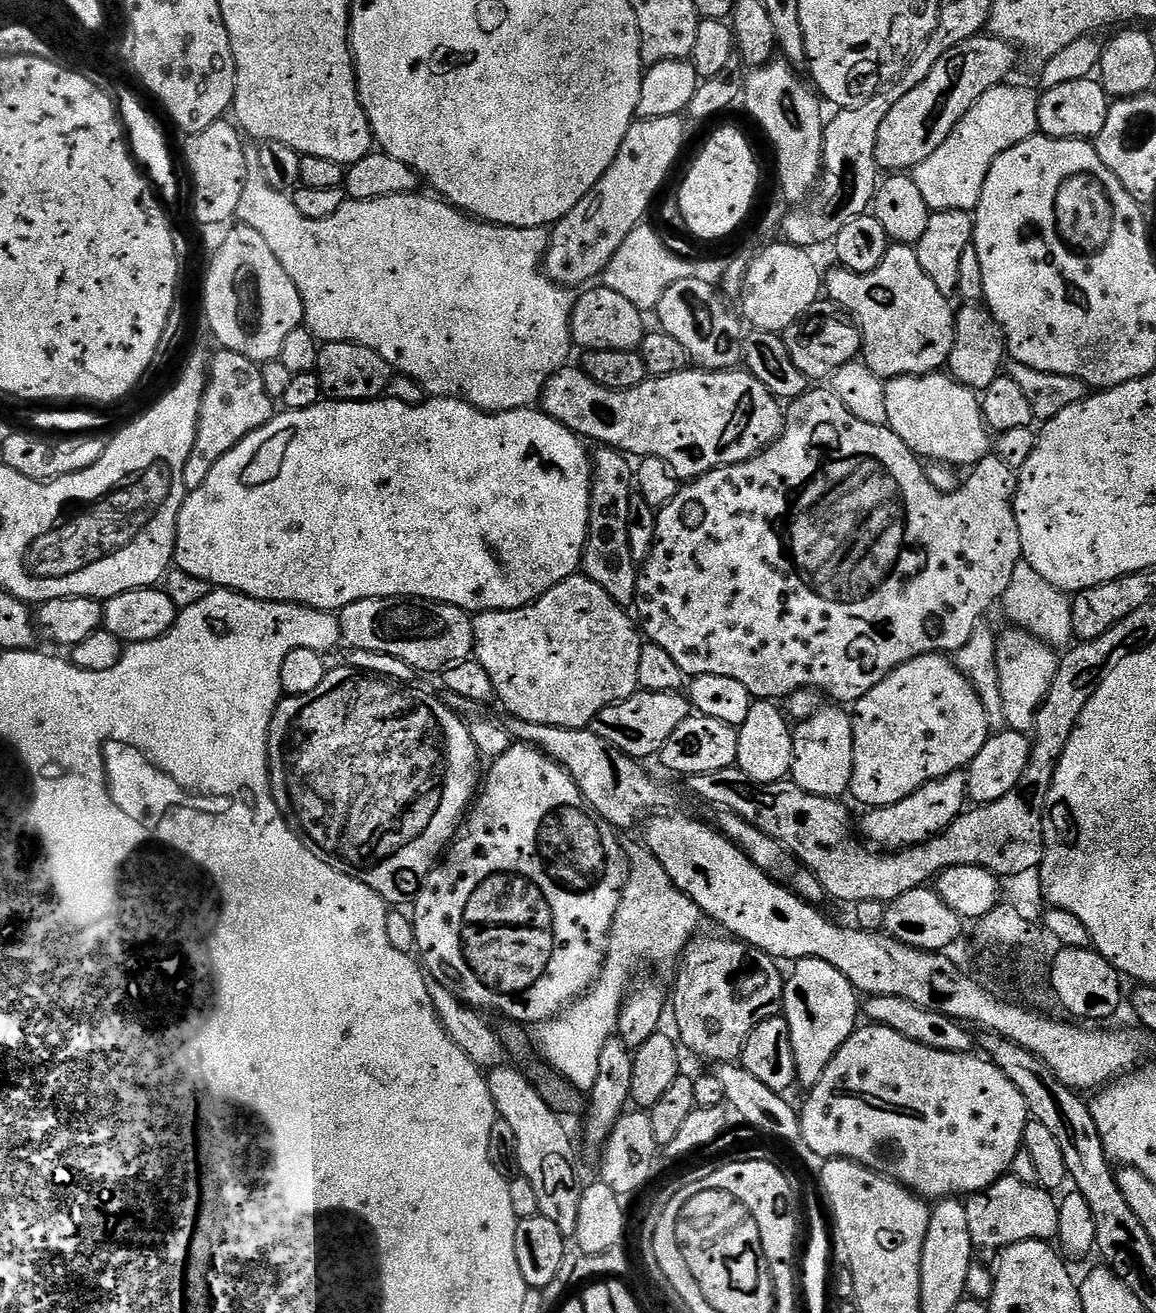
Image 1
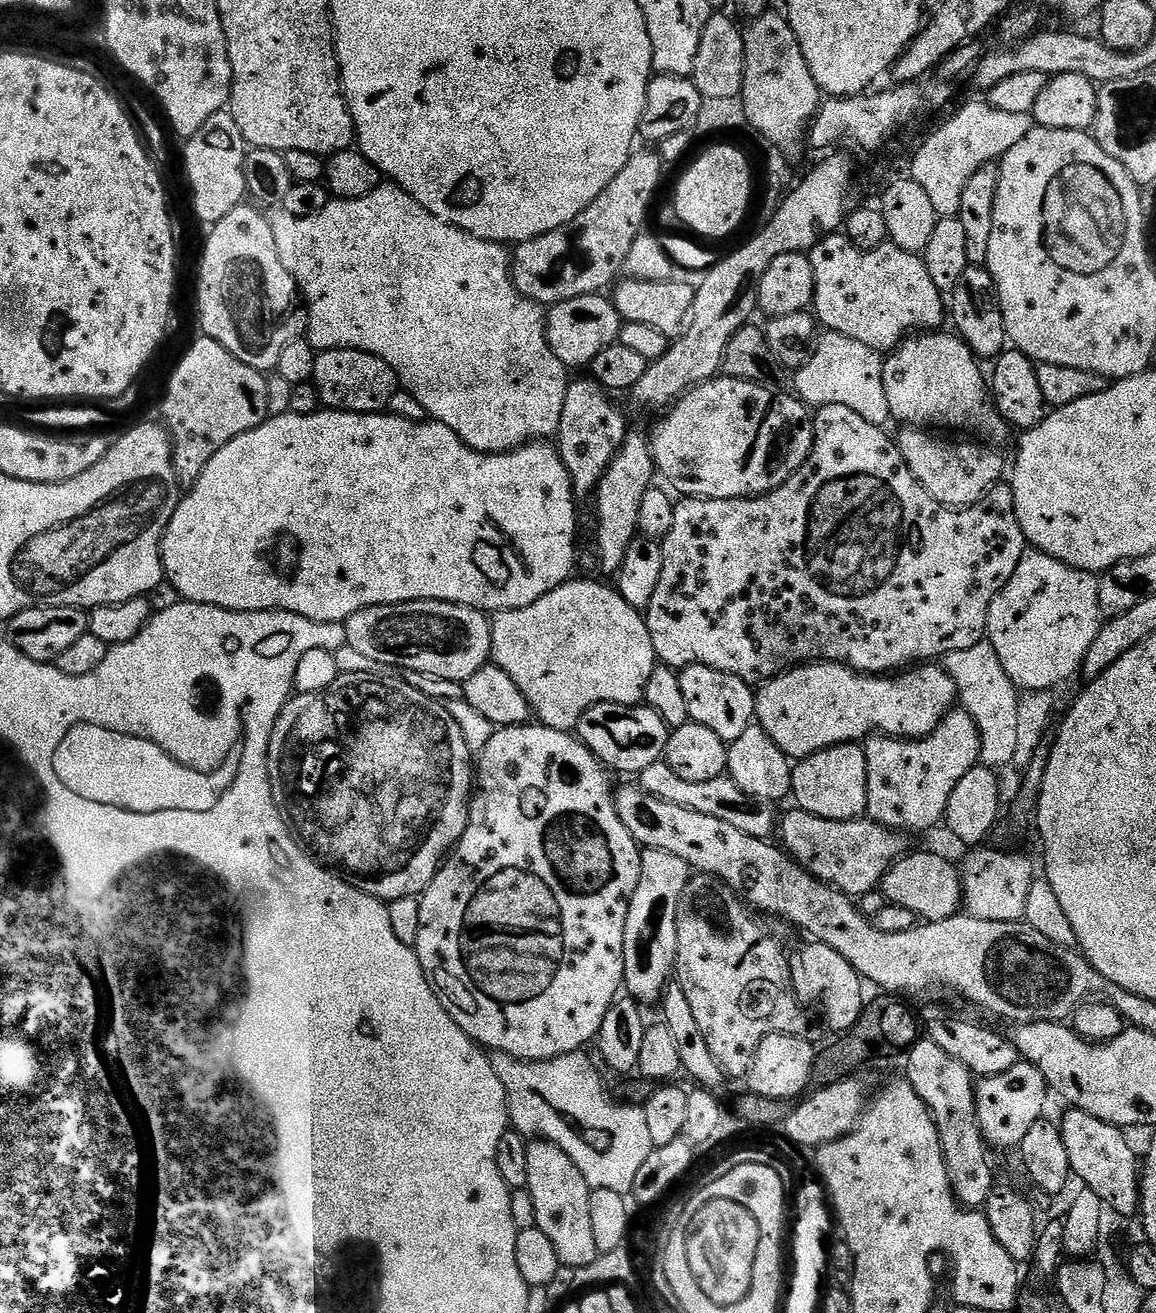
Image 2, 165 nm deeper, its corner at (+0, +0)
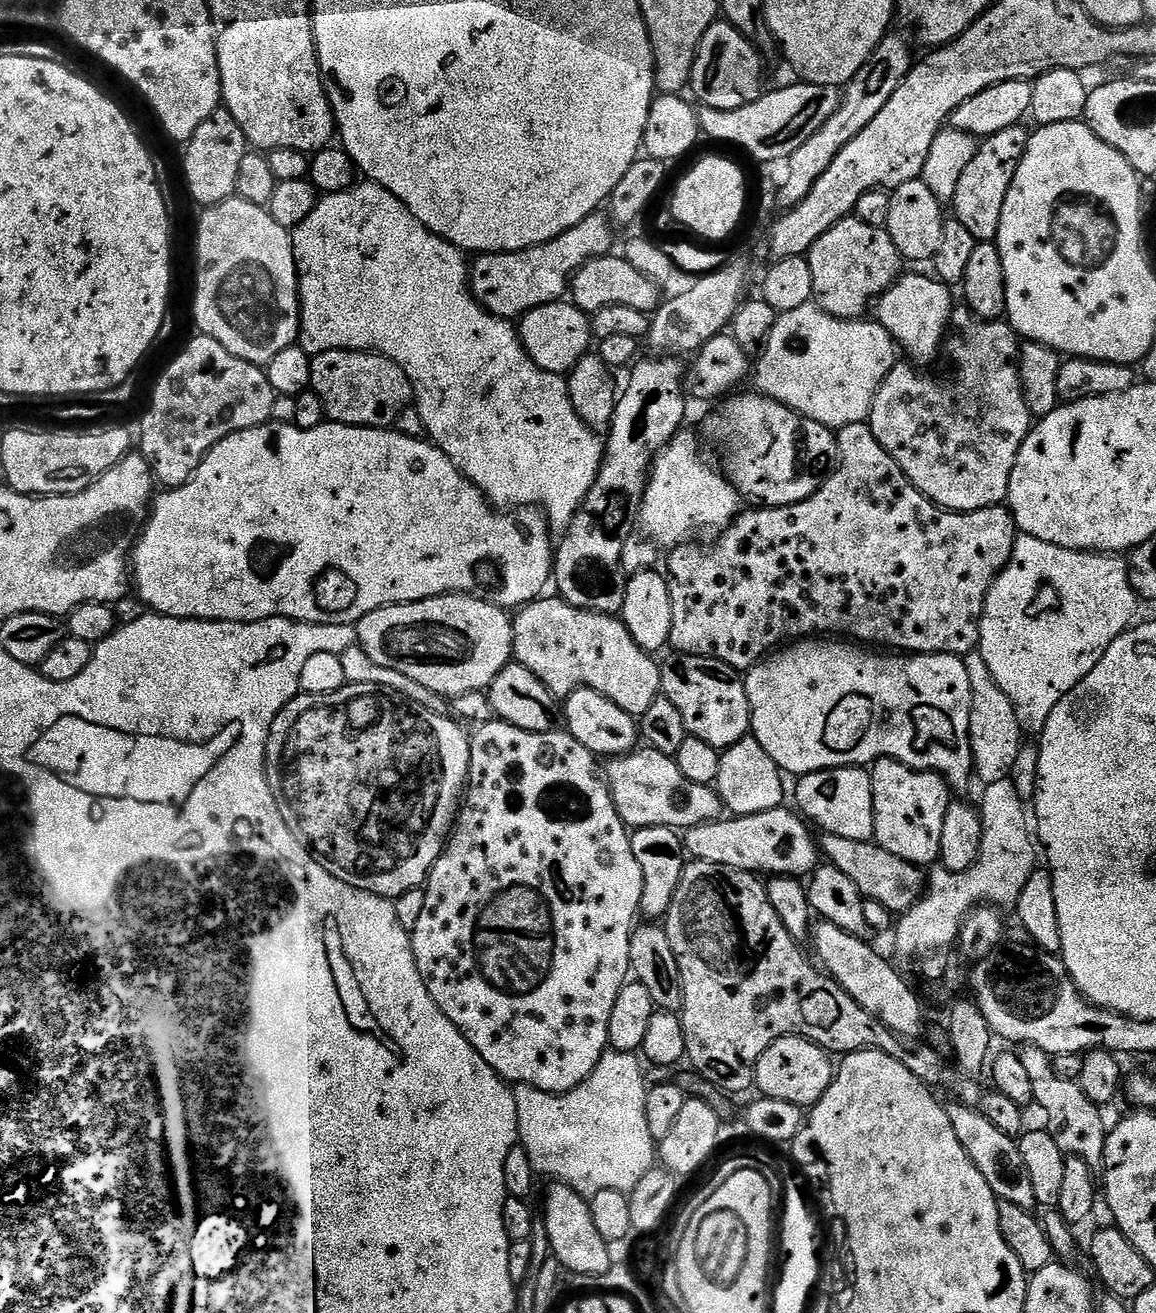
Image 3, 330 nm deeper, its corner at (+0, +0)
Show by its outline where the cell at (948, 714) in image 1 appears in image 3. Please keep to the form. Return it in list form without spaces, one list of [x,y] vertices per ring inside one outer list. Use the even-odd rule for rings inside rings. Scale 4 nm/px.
[[[878,760],[870,771],[874,790],[874,843],[911,864],[935,865],[940,859],[942,826],[950,803],[947,782],[934,772],[920,772],[897,760]]]

